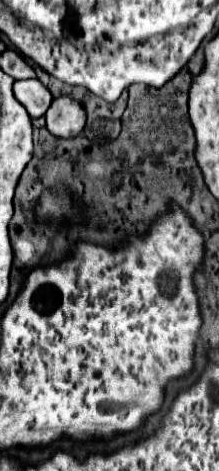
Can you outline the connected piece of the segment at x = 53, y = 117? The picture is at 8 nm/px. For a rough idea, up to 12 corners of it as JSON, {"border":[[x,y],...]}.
{"border":[[58,97],[46,111],[54,137],[80,135],[86,113],[72,97]]}

